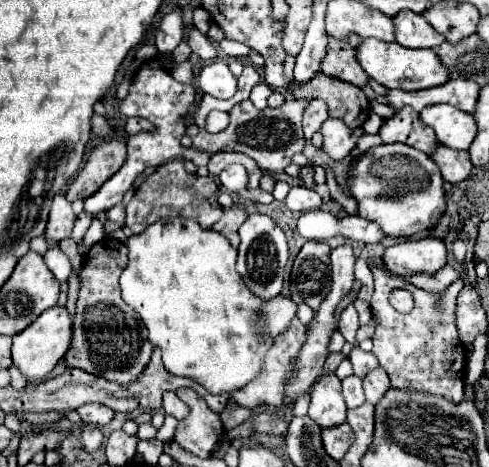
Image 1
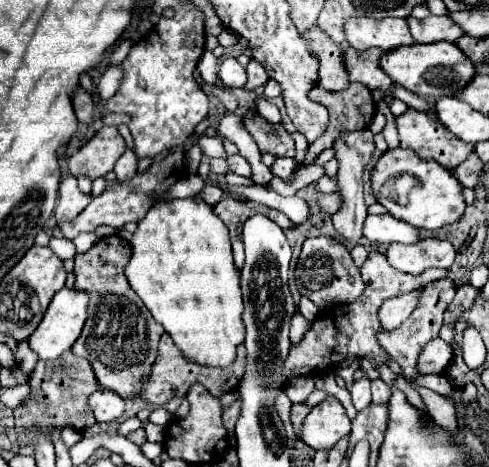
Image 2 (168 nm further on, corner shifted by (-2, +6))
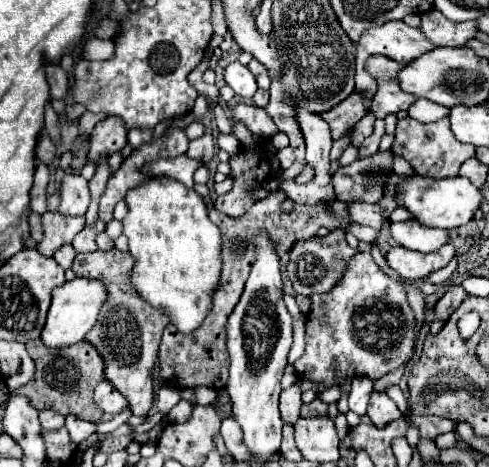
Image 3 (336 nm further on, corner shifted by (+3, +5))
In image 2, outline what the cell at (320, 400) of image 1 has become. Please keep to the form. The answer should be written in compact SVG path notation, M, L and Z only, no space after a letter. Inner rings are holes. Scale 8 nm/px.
M329 397L313 407L301 425L301 439L313 449L331 449L343 435L351 431L351 421L343 405Z

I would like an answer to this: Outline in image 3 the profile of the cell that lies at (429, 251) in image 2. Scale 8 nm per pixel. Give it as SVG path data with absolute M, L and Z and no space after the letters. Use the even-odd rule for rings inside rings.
M444 244L436 252L414 252L402 246L392 246L386 254L386 260L392 270L396 270L406 280L420 280L430 272L444 268L454 258L454 246Z

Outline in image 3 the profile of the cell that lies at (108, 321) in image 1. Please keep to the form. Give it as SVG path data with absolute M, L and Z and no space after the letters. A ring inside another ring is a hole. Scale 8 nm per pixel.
M112 248L108 252L94 250L90 254L76 254L72 270L76 276L100 280L106 290L108 298L104 300L98 320L94 328L84 336L96 352L102 356L104 362L104 378L128 400L128 408L136 416L146 416L152 402L154 402L154 366L158 360L158 344L162 330L168 326L166 314L146 306L134 286L130 286L130 266L134 260L128 252Z

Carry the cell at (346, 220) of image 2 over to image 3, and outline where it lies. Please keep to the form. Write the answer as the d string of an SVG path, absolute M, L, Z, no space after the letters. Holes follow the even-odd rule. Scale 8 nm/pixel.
M378 120L378 126L374 128L374 134L372 134L372 136L368 136L368 138L362 142L362 146L358 148L358 150L360 150L358 160L360 160L360 158L368 158L368 156L376 154L376 152L378 152L378 144L380 144L380 138L382 138L382 136L384 136L384 120Z

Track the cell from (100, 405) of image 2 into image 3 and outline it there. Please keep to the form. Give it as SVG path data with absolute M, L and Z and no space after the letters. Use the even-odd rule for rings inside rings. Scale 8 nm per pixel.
M106 380L98 382L94 390L94 402L102 408L104 414L118 414L126 408L126 400L122 398L122 394L118 394L118 390L114 390L114 386L110 386L110 382Z

